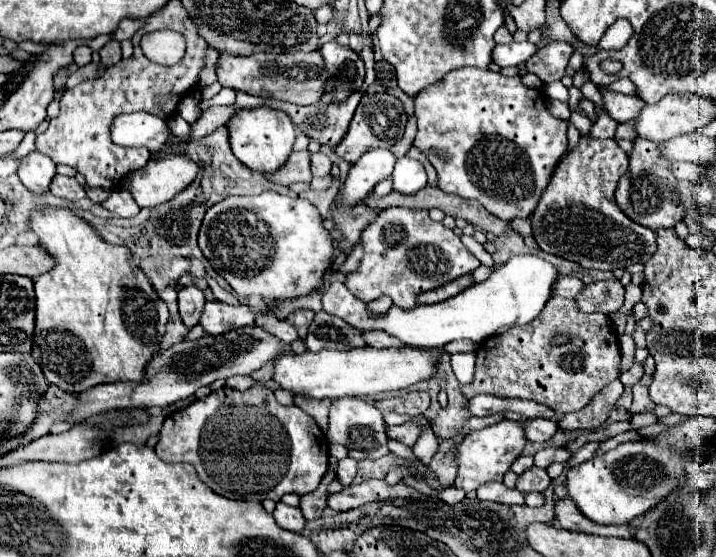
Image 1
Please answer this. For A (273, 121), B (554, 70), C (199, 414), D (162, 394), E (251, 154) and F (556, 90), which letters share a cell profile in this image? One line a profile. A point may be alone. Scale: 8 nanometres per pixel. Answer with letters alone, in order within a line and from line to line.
A E
B
C
D
F

